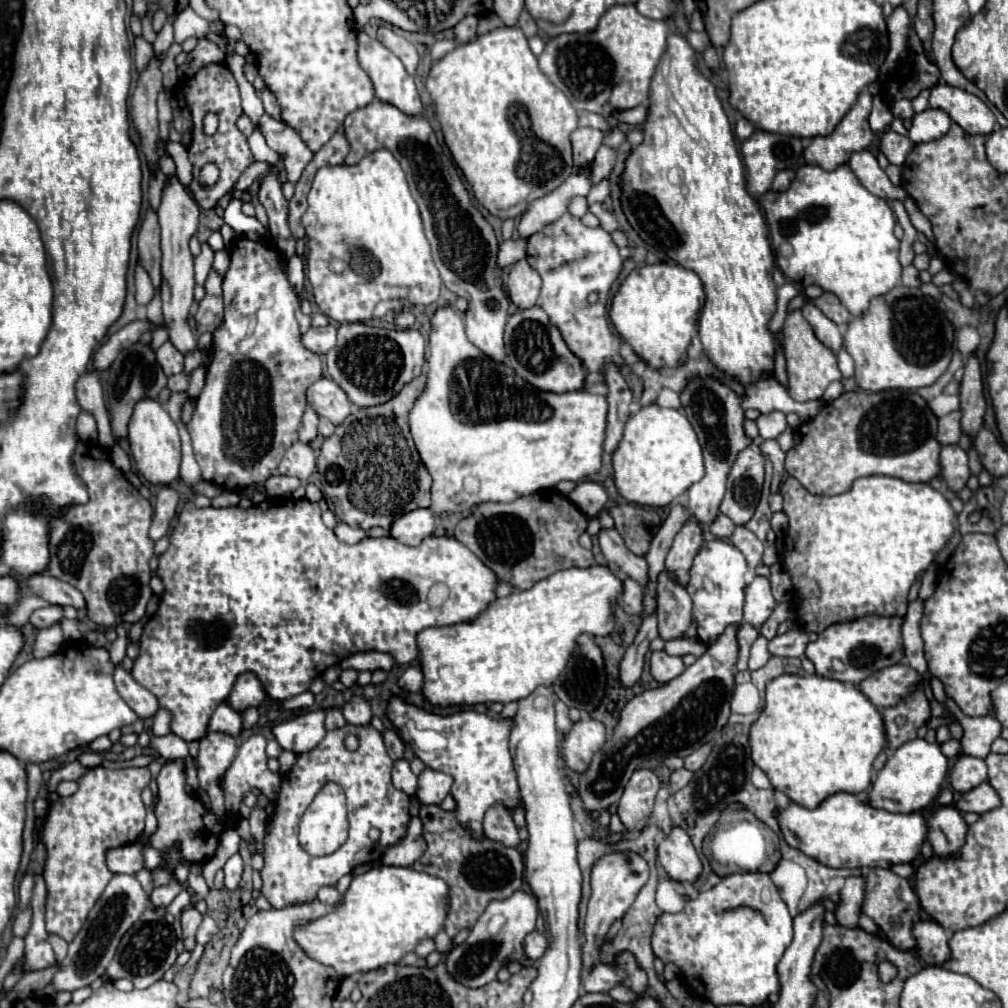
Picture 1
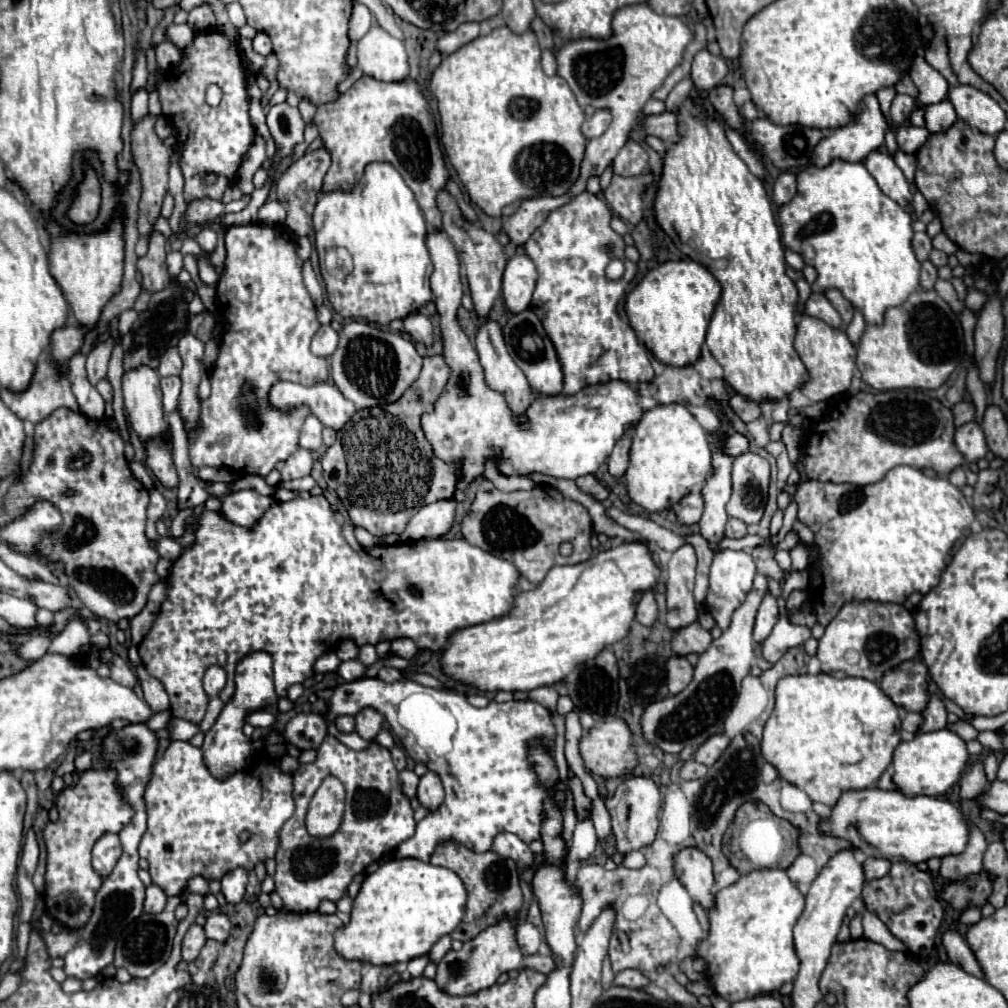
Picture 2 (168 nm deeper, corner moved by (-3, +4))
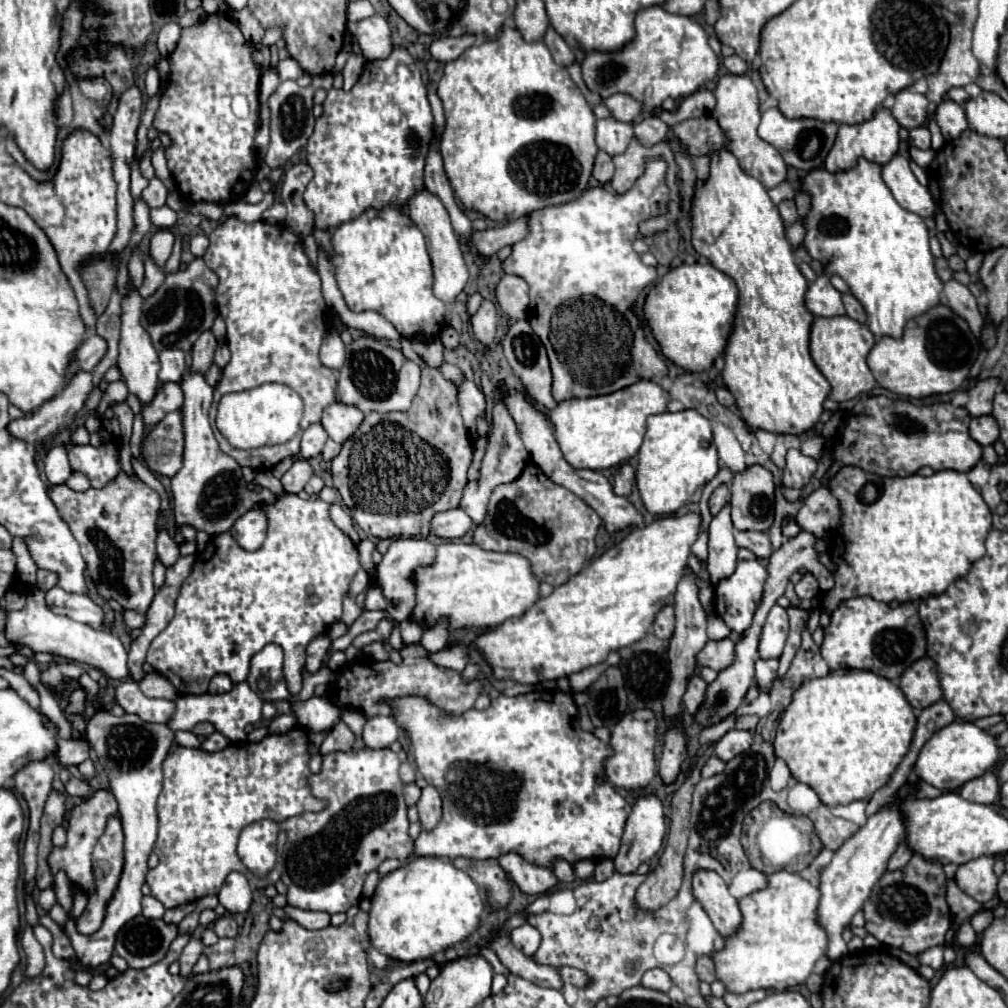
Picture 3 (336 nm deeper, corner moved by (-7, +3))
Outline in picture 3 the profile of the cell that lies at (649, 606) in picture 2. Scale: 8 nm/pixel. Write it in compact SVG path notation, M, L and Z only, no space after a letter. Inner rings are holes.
M665 605L659 609L659 613L655 615L655 621L651 625L653 633L659 637L659 639L669 639L673 635L673 607L671 605Z

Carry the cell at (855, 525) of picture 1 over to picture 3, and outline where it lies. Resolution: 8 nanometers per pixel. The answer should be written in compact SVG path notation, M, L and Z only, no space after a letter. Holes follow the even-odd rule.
M845 467L841 469L829 483L827 483L829 491L835 495L835 499L839 501L839 507L841 507L841 551L839 551L839 559L833 559L837 563L837 569L833 573L833 579L835 579L835 587L831 591L825 591L825 597L819 601L819 609L825 611L827 615L831 615L841 601L847 601L851 597L861 597L861 595L869 595L877 601L921 601L925 597L931 597L931 595L941 595L949 583L953 579L959 579L961 575L965 575L971 567L973 561L981 559L985 555L985 537L987 537L987 531L991 529L991 515L989 515L989 507L985 507L985 501L981 499L981 495L973 489L973 485L969 483L967 475L965 473L959 473L959 471L937 471L933 473L931 477L921 477L921 475L909 475L909 477L877 477L877 475L871 475L871 473L865 473L857 467Z

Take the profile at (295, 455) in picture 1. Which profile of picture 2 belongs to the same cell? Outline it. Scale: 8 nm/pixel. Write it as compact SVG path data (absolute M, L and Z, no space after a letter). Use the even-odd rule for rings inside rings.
M297 448L283 464L281 468L281 478L283 480L295 480L295 478L303 478L307 474L311 474L313 468L313 456L309 450L305 448Z

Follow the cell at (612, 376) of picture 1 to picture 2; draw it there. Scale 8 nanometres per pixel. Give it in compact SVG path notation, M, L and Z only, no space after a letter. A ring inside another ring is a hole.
M627 430L627 434L615 444L613 448L613 454L609 456L607 464L609 464L609 474L613 478L621 478L629 466L629 448L631 448L631 432L633 430Z

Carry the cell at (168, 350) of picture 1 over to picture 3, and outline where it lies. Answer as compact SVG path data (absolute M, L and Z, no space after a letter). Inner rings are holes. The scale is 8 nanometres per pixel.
M169 349L159 353L161 361L161 371L159 371L159 381L181 381L183 371L185 371L185 353L181 349Z

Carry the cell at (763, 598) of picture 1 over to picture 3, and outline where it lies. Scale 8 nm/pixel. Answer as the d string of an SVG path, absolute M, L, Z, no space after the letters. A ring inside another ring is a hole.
M773 605L767 615L767 621L763 625L761 639L759 639L759 657L761 659L771 659L771 657L779 659L787 633L789 633L787 611L781 605Z

